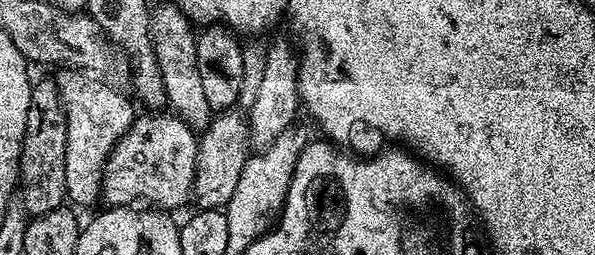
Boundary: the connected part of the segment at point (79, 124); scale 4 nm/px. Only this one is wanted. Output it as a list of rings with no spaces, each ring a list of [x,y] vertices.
[[[63,68],[56,72],[59,73],[54,73],[53,79],[65,110],[65,122],[69,126],[69,134],[65,138],[67,200],[72,205],[98,205],[103,191],[103,171],[107,165],[107,156],[131,128],[137,108],[130,99],[127,101],[123,97],[124,93],[120,89],[111,87],[90,72],[81,72],[78,68]]]

